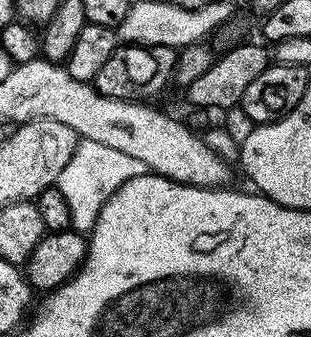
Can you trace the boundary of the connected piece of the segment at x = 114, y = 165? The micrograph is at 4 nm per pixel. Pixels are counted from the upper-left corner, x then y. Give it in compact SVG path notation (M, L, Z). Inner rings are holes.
M81 140L67 164L63 166L55 185L63 198L67 198L67 206L73 219L72 227L82 234L88 233L101 206L107 202L111 193L123 182L146 175L146 172L145 164L139 162L139 158L131 158L131 154L123 154L123 150L115 150L112 146L105 146L103 142Z

